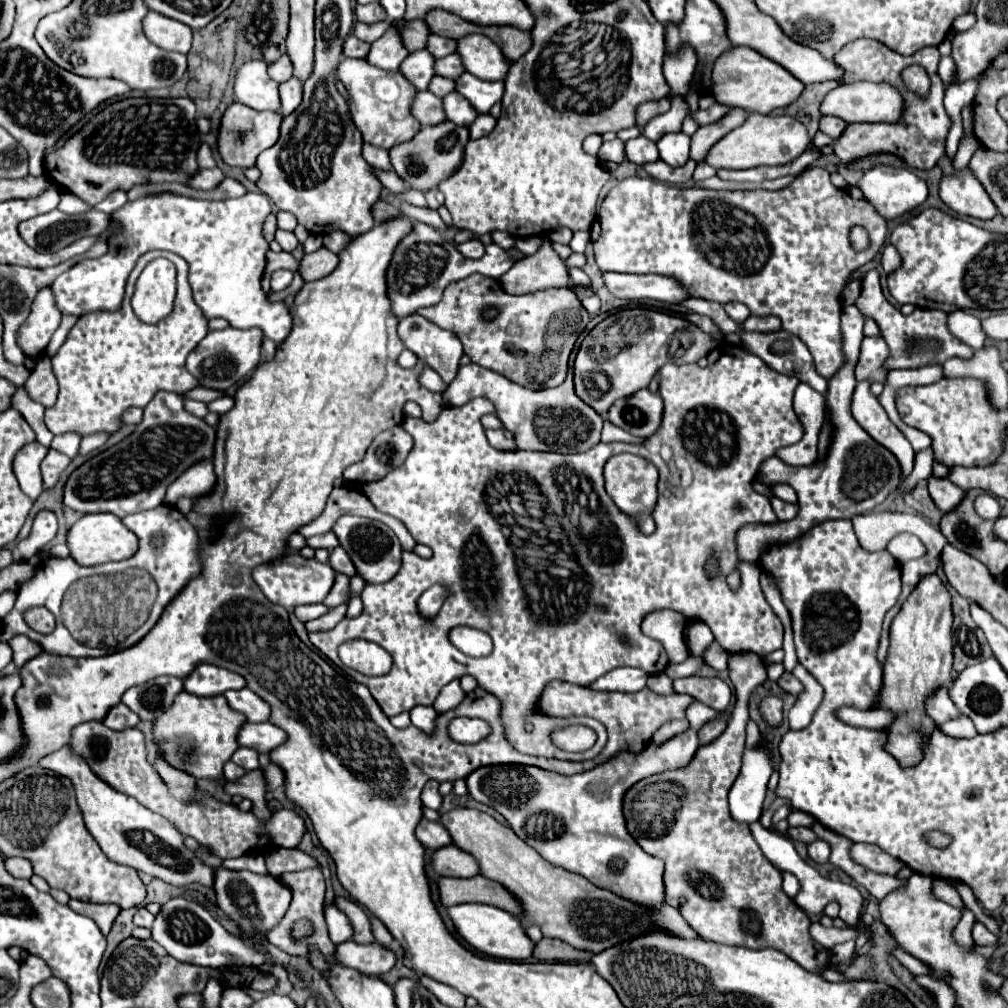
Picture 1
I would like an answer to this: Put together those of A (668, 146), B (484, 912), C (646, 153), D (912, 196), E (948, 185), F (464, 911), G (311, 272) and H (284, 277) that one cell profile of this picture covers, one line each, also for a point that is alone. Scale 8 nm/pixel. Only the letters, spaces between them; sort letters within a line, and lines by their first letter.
A
B F
C
D
E
G
H

